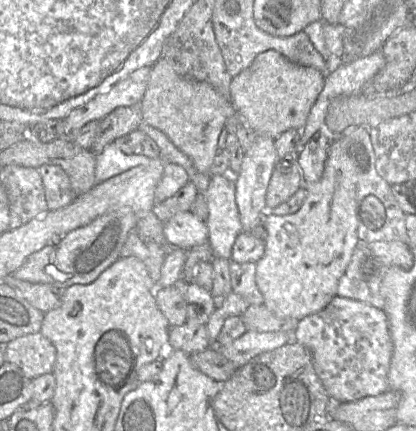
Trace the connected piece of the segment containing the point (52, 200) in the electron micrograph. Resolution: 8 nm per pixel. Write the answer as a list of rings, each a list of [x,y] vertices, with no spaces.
[[[44,164],[37,170],[42,178],[49,211],[61,209],[77,197],[69,176],[60,166]]]

